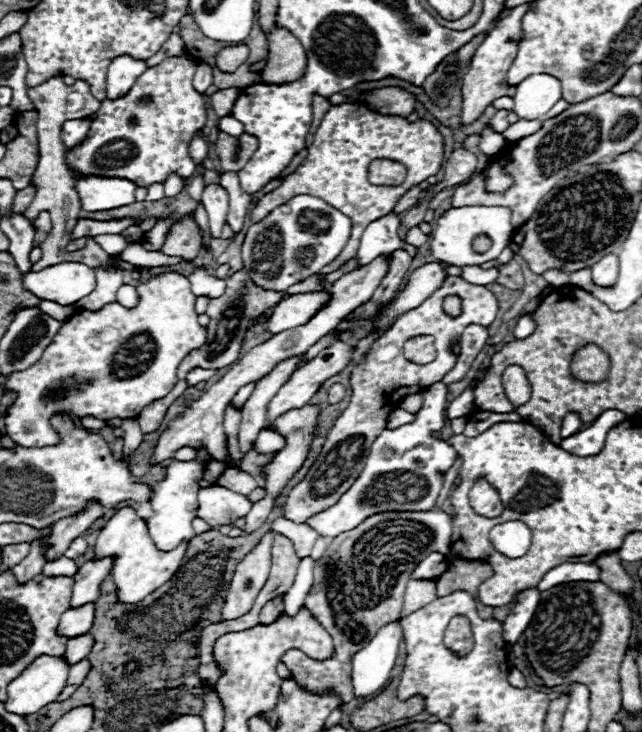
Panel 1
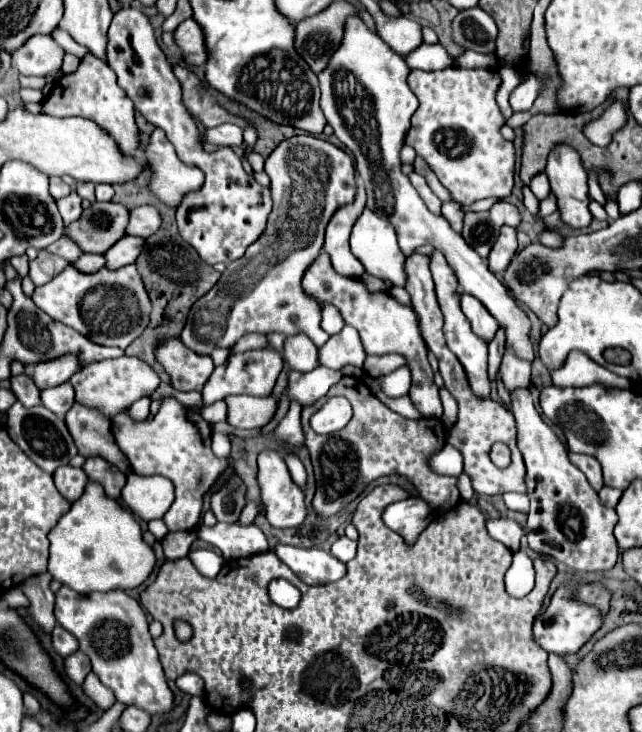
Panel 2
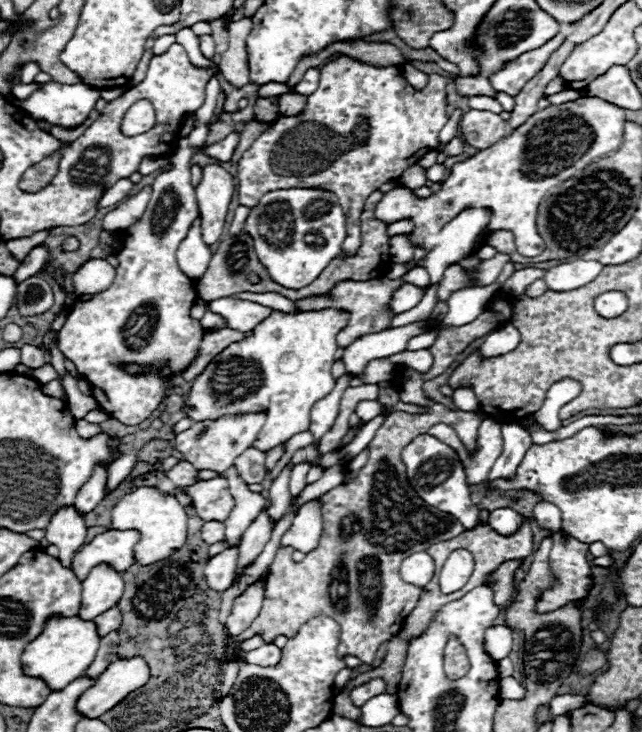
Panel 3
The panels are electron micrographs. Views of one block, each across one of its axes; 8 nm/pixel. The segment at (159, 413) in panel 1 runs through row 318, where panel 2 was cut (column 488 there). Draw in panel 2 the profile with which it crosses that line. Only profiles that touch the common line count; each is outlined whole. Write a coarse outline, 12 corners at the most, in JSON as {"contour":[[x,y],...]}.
{"contour":[[500,200],[468,212],[462,236],[486,260],[502,226],[522,222],[514,204]]}

